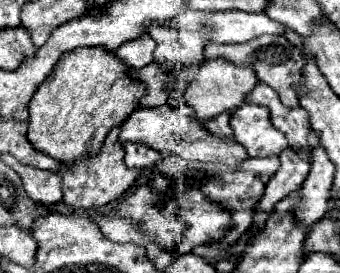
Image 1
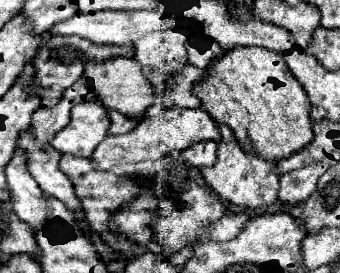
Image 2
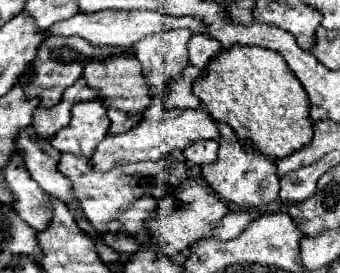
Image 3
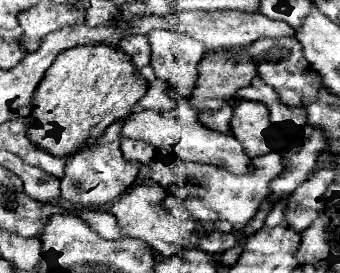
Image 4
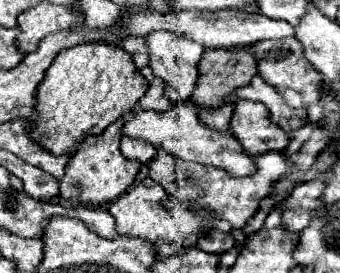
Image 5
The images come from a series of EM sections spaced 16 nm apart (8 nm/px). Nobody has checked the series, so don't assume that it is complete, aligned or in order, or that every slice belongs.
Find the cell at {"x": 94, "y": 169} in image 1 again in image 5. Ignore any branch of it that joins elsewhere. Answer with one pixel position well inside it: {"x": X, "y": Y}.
{"x": 98, "y": 173}

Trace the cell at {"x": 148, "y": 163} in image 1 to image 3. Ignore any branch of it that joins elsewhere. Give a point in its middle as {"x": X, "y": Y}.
{"x": 202, "y": 153}

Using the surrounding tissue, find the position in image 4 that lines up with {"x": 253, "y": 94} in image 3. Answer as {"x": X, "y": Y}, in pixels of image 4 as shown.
{"x": 86, "y": 94}

